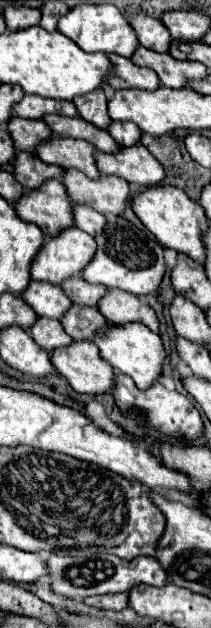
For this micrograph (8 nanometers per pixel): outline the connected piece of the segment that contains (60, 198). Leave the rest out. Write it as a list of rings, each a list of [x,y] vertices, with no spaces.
[[[46,181],[40,189],[24,195],[16,205],[20,219],[36,223],[46,235],[56,235],[62,229],[74,227],[74,205],[62,181]]]

